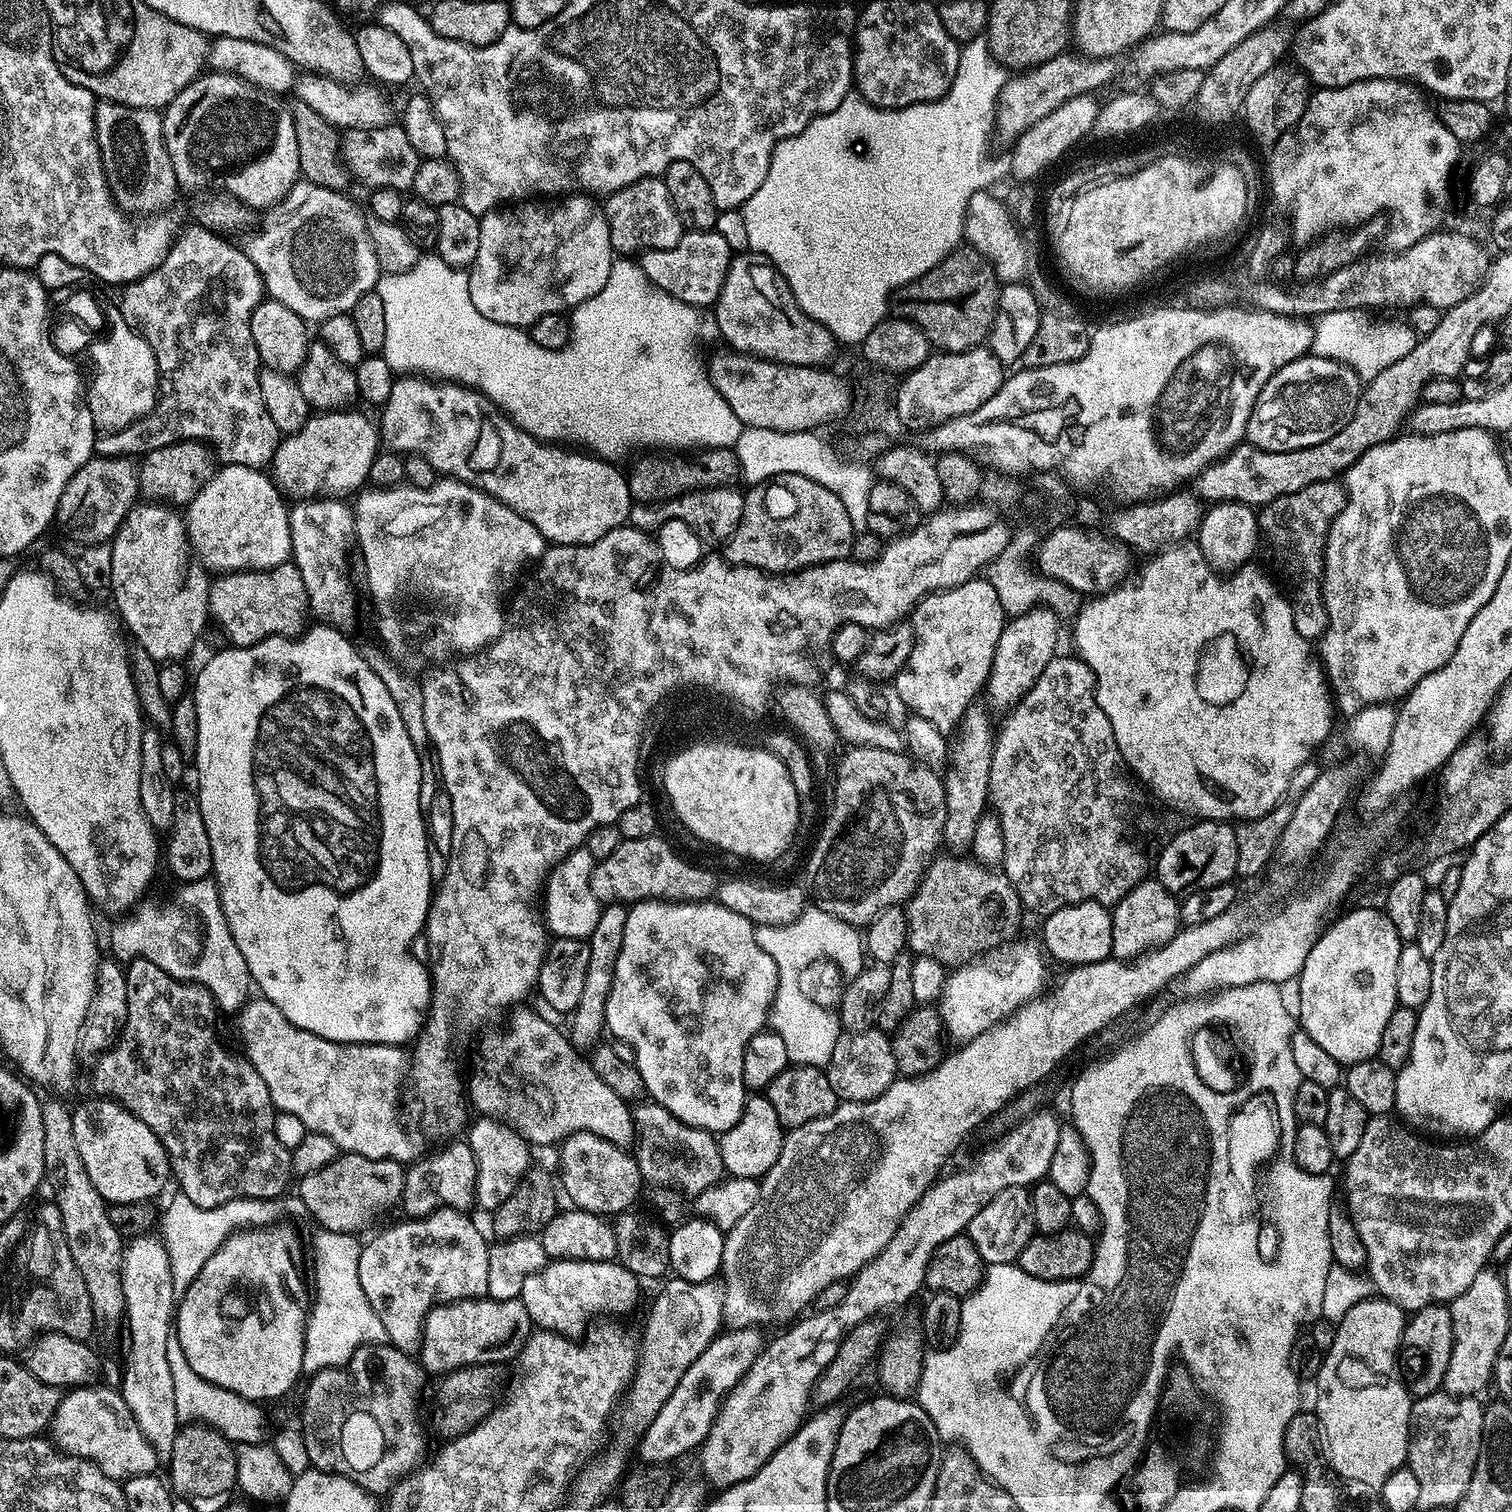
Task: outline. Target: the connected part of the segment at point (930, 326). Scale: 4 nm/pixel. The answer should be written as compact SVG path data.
M976 256L972 260L973 262L954 262L955 260L945 259L926 273L928 284L932 284L932 278L938 278L938 284L942 286L940 294L946 294L946 302L952 302L954 306L934 306L932 310L932 302L914 304L914 300L922 300L922 290L900 288L894 294L895 315L901 320L909 320L911 324L919 326L922 334L926 334L926 338L932 343L933 349L941 352L965 352L971 348L979 348L987 341L1002 285L987 259Z

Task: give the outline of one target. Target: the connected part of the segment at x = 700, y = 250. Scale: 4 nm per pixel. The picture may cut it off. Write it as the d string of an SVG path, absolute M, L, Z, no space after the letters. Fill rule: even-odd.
M715 230L698 232L685 231L684 236L670 250L654 250L649 248L639 257L639 268L644 271L649 284L655 286L667 296L691 304L697 310L715 305L722 290L722 282L728 273L733 258L733 250L726 246L722 234Z

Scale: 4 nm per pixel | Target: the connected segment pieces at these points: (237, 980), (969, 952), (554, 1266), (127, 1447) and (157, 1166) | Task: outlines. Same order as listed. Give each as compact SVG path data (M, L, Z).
M212 878L189 884L181 883L179 887L176 897L161 908L155 908L154 905L148 904L149 902L141 902L127 914L121 915L117 919L120 921L112 928L111 955L121 962L154 962L154 966L166 970L166 974L170 974L175 980L183 980L186 984L196 984L204 988L212 996L212 1001L221 1013L239 1013L250 999L248 988L253 987L252 975L248 973L246 958L242 958L242 950L238 950L238 942L234 942L234 934L230 934L226 914L222 914L220 888Z
M940 854L933 859L924 871L920 885L906 901L904 916L908 927L907 947L916 956L929 956L946 966L959 966L1005 943L1010 936L1008 924L1015 922L1016 915L1022 912L1022 905L1020 895L1004 871L980 864L964 854L948 855L952 856Z
M549 1260L543 1270L526 1278L518 1298L526 1306L526 1314L530 1314L537 1329L576 1338L593 1318L628 1311L636 1302L639 1286L638 1277L616 1260Z
M96 1387L71 1389L61 1399L50 1425L51 1439L61 1451L80 1456L83 1460L95 1460L112 1480L123 1482L142 1474L155 1473L158 1461L156 1447L148 1441L146 1434L142 1434L120 1391L115 1387Z
M91 1098L79 1109L73 1111L74 1139L78 1142L78 1154L82 1154L82 1166L86 1166L86 1174L90 1174L90 1182L94 1182L94 1190L102 1194L108 1204L143 1204L155 1201L155 1196L170 1184L168 1155L162 1142L135 1116L129 1108L113 1098Z

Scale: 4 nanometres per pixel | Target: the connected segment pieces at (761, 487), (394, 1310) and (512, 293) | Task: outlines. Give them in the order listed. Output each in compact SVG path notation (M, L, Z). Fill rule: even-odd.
M784 473L762 481L761 484L753 484L744 492L742 518L732 537L727 540L722 555L728 563L742 568L758 568L769 574L795 574L802 568L813 568L815 564L849 559L853 537L850 517L839 498L810 478L796 473Z
M440 1207L437 1212L431 1212L429 1216L421 1216L419 1218L401 1219L401 1224L396 1224L393 1228L384 1228L372 1241L365 1243L360 1249L360 1257L358 1258L358 1282L362 1282L362 1291L366 1294L366 1302L370 1302L370 1306L374 1310L374 1314L378 1314L378 1318L382 1321L382 1326L386 1326L386 1334L388 1335L387 1343L392 1344L398 1350L409 1354L416 1354L420 1351L420 1339L424 1333L424 1319L428 1317L428 1311L435 1308L438 1304L449 1304L452 1300L474 1300L488 1296L488 1287L486 1286L486 1262L488 1261L489 1241L484 1240L484 1236L480 1233L480 1228L474 1221L468 1217L467 1211L459 1208Z
M574 194L563 202L520 202L480 217L478 258L468 272L470 302L478 314L490 322L528 330L548 314L571 313L586 298L594 298L610 278L614 253L604 213L591 203L595 204L587 195Z

